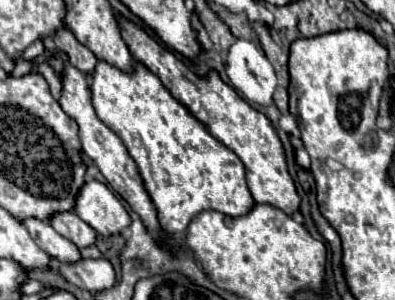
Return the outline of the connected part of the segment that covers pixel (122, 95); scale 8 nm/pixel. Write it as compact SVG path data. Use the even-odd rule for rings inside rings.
M98 62L90 88L92 88L92 104L94 104L98 118L122 138L130 156L138 164L144 186L152 202L156 204L158 220L166 232L170 234L186 232L192 218L202 214L202 210L216 210L226 216L240 218L240 216L246 216L254 208L254 198L244 180L242 160L222 142L212 138L208 130L204 128L204 124L200 124L188 112L186 106L176 102L170 96L170 92L162 86L158 76L154 76L146 66L136 62L134 72L126 74L106 62Z

